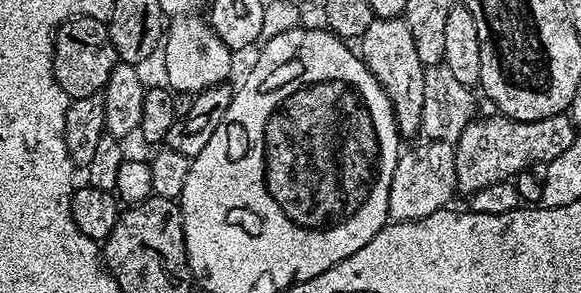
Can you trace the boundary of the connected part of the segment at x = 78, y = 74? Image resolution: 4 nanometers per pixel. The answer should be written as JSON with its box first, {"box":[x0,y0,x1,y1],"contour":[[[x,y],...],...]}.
{"box":[54,17,120,99],"contour":[[[71,17],[56,30],[54,74],[71,99],[101,94],[115,67],[120,64],[110,30],[99,18]]]}

